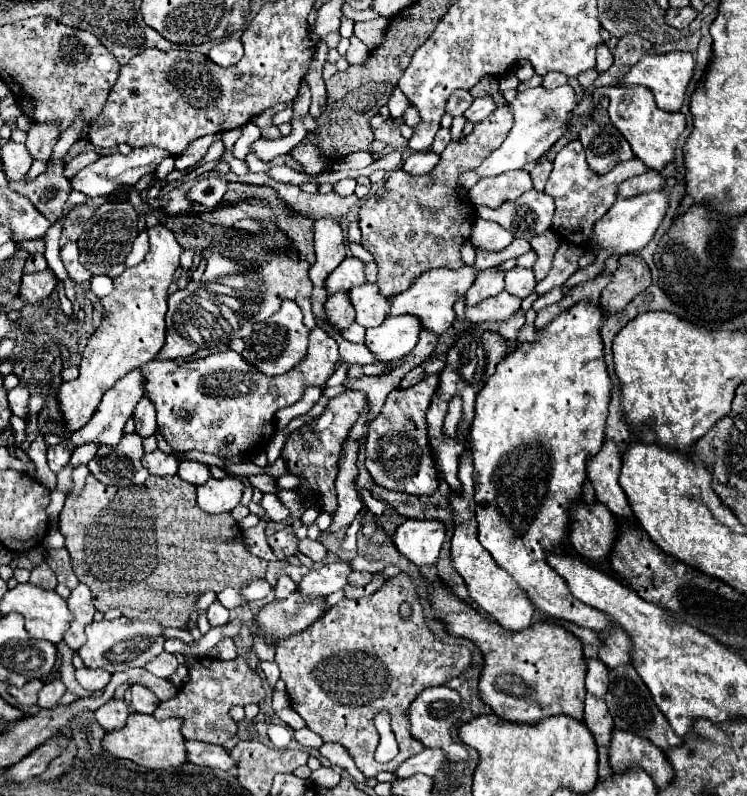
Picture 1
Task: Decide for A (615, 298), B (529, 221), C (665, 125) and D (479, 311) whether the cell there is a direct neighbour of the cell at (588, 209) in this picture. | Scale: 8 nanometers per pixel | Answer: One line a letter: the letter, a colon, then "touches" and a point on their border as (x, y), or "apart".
A: apart
B: touches (554, 207)
C: touches (641, 161)
D: apart

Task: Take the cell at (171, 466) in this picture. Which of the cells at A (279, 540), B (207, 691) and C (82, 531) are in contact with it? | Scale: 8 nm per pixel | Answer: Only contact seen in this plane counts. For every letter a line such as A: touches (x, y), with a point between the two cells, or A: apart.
A: apart
B: apart
C: touches (163, 476)

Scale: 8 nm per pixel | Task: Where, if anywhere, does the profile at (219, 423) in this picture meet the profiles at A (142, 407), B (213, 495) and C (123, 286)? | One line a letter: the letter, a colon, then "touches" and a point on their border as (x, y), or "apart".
A: touches (153, 407)
B: apart
C: touches (145, 362)

